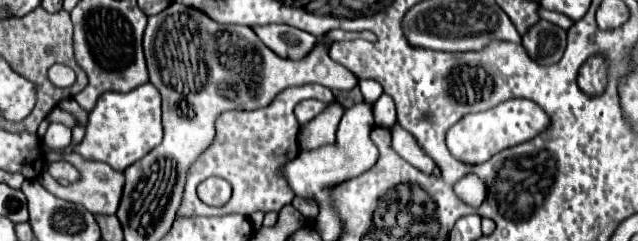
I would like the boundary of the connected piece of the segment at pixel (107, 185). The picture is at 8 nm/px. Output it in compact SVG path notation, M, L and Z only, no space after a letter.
M50 152L46 154L46 160L48 162L60 160L73 162L73 164L77 166L77 170L81 172L81 180L75 182L75 184L69 184L69 186L61 186L61 184L55 182L51 176L47 176L47 172L43 172L37 180L39 180L41 186L47 188L51 194L55 194L55 196L59 196L59 198L63 198L63 200L81 204L81 206L85 206L91 214L115 214L115 212L117 212L119 200L121 200L121 194L123 194L123 186L125 186L125 174L123 174L123 172L109 168L109 164L87 162L87 160L81 160L79 156L73 156L72 154L57 154Z

